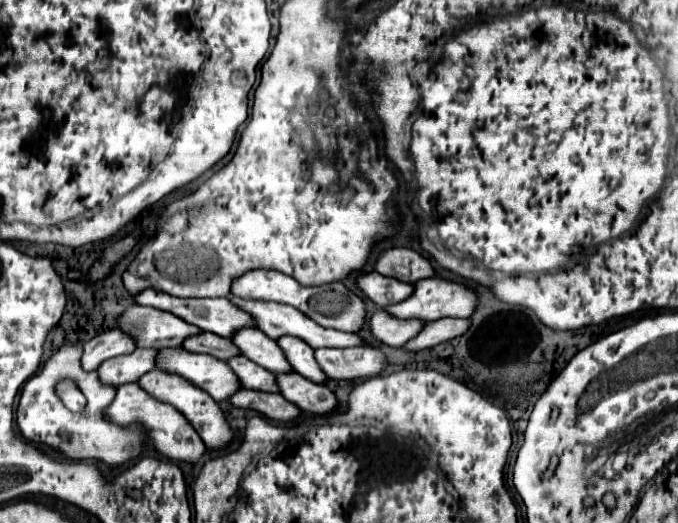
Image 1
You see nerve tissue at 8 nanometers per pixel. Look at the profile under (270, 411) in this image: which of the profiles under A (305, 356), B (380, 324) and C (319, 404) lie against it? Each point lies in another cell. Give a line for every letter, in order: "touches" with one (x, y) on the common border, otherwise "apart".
A: apart
B: apart
C: touches (292, 402)

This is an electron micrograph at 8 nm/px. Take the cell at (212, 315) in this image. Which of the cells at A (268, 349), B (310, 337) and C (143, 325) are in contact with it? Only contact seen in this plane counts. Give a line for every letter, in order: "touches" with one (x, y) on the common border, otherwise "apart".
A: touches (243, 328)
B: touches (244, 310)
C: touches (171, 314)

